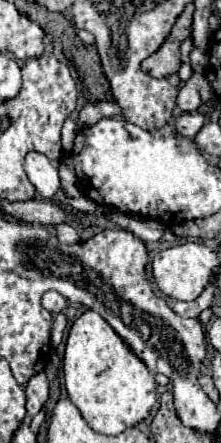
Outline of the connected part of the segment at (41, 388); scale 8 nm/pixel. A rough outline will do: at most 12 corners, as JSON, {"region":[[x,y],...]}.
{"region":[[37,373],[27,383],[25,423],[41,411],[49,397],[45,373]]}

